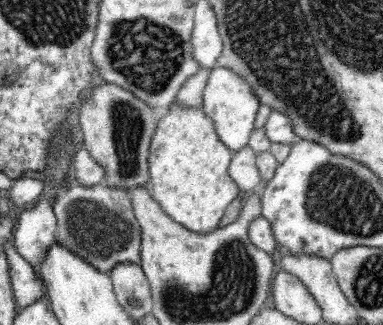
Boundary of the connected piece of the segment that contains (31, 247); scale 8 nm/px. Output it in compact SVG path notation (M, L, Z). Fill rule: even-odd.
M49 190L43 194L43 200L38 200L30 209L23 211L19 217L16 230L16 247L20 255L35 269L39 256L45 246L57 236L58 218L51 200Z

